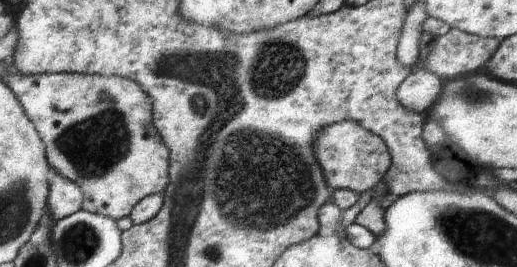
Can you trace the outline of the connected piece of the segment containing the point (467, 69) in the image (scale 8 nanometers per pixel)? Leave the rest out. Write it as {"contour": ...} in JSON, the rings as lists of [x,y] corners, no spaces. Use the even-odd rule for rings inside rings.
{"contour":[[[449,28],[437,38],[437,44],[425,65],[442,80],[454,78],[481,69],[499,44],[500,40],[495,38]]]}

